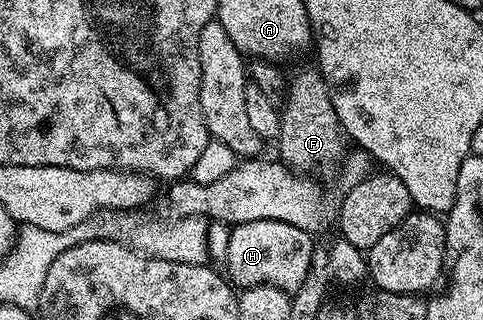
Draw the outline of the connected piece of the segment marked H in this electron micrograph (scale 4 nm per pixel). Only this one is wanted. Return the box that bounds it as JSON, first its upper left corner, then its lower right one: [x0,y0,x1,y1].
[226,219,312,293]

